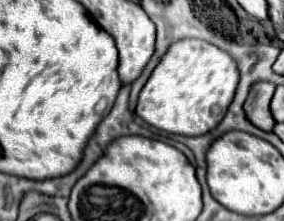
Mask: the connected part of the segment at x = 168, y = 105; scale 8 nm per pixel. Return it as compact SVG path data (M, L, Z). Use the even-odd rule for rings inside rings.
M181 39L169 47L167 55L151 73L139 95L135 113L149 125L167 133L205 135L215 129L227 113L237 85L239 69L231 55L207 41Z

